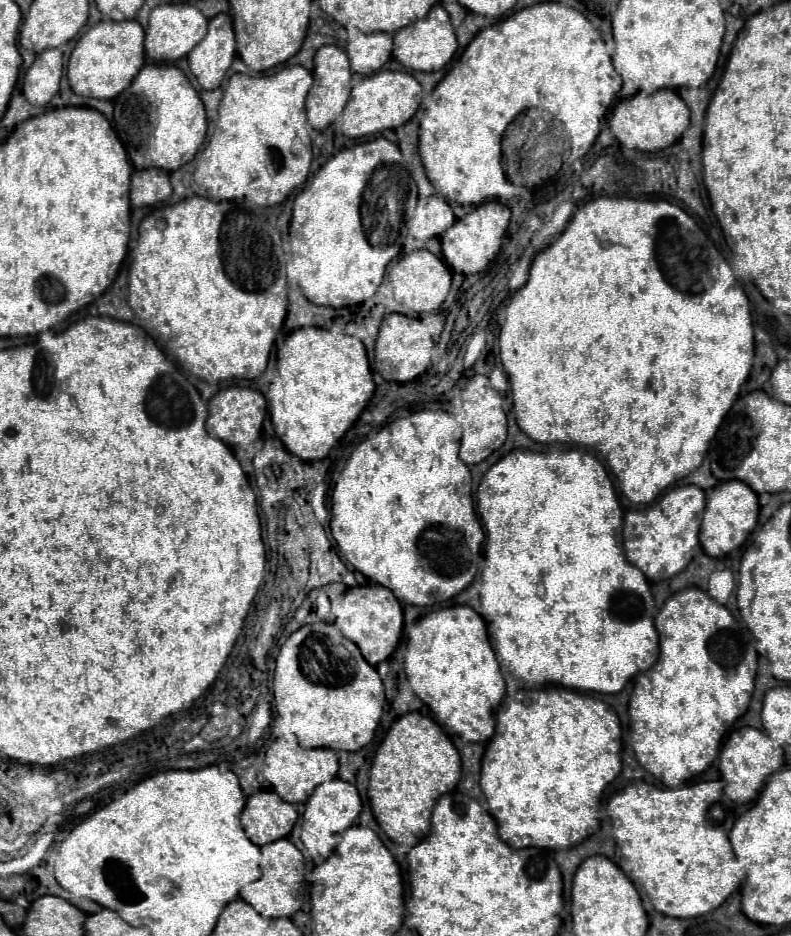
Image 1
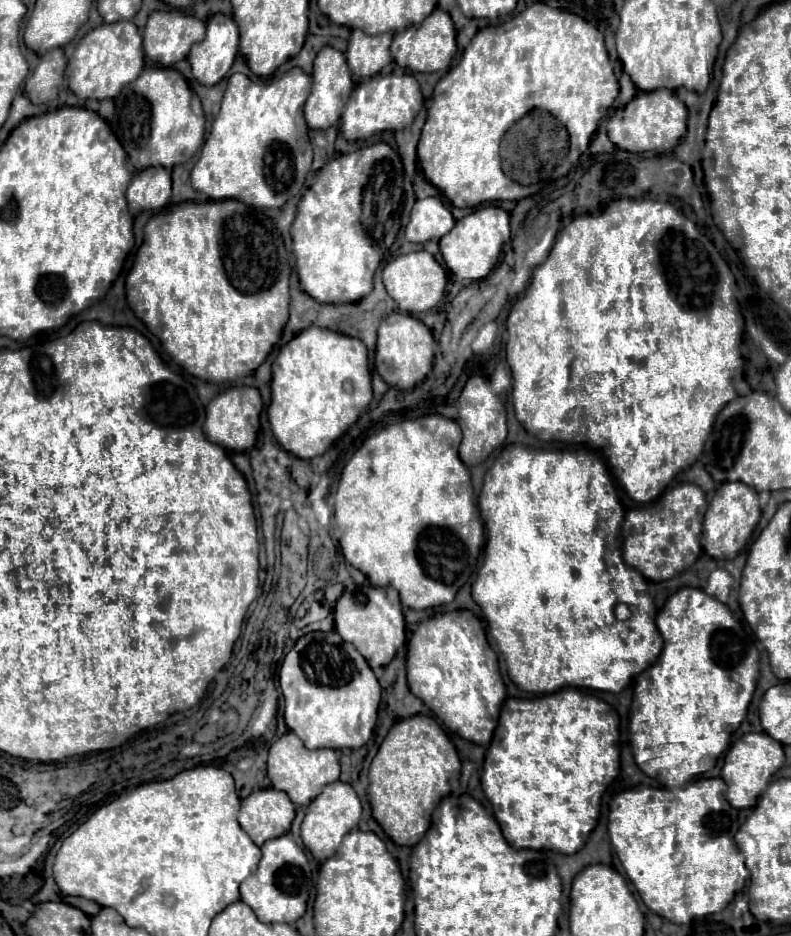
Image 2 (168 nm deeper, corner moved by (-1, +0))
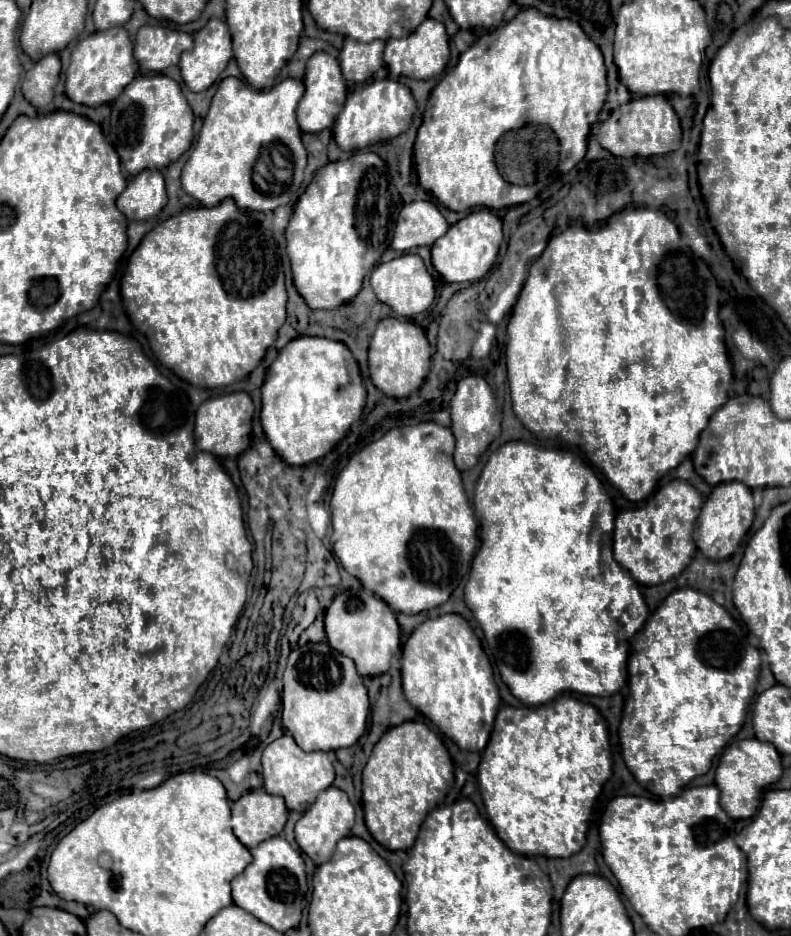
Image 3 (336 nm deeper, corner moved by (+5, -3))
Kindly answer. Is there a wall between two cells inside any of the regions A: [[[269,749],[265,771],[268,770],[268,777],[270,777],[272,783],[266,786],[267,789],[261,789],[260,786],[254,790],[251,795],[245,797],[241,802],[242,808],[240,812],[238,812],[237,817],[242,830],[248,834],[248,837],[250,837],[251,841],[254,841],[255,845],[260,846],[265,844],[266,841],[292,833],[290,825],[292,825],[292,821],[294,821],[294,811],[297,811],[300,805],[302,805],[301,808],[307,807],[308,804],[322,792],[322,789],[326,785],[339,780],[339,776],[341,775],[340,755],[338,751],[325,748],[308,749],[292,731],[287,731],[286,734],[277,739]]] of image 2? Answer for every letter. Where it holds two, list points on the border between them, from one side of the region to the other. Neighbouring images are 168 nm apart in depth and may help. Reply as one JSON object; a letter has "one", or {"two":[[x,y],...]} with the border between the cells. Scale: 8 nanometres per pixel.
{"A":{"two":[[268,786],[281,790],[296,808]]}}

